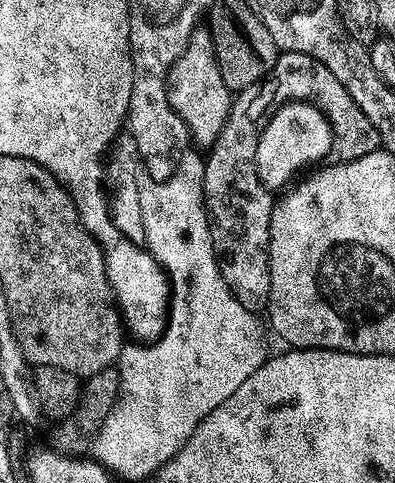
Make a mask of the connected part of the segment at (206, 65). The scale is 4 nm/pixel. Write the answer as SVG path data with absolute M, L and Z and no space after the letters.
M196 30L190 35L190 41L186 43L186 49L179 54L170 66L170 74L166 78L166 93L170 104L176 110L176 114L186 124L187 133L204 150L215 144L222 128L229 118L232 103L232 89L222 77L222 68L218 64L218 57L214 51L214 38L209 31Z

